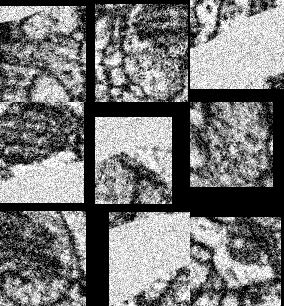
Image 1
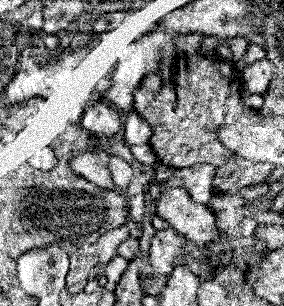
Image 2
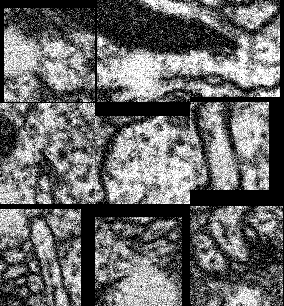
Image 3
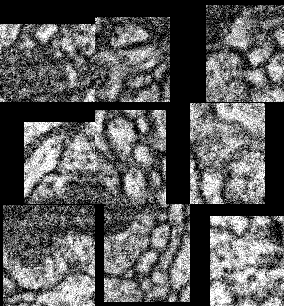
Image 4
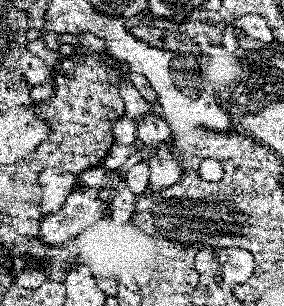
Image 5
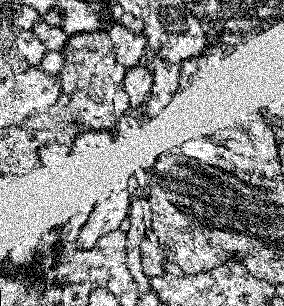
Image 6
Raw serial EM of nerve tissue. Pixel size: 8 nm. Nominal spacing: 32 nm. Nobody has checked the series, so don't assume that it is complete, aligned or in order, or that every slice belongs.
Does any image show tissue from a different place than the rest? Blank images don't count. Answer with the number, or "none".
3

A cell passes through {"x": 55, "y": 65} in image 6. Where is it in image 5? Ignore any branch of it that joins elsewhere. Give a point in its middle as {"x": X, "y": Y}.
{"x": 39, "y": 94}

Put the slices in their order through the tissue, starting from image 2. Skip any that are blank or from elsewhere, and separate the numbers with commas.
2, 5, 1, 6, 4

